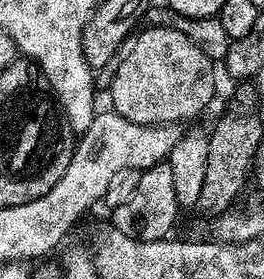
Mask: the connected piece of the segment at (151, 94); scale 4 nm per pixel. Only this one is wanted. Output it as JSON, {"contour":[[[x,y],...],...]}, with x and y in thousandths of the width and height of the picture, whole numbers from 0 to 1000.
{"contour":[[[553,93],[511,111],[462,158],[458,190],[428,244],[413,384],[470,423],[485,423],[485,437],[686,448],[689,430],[720,430],[731,416],[758,412],[811,344],[814,233],[780,204],[773,179],[758,179],[758,165],[731,158],[682,108]]]}

